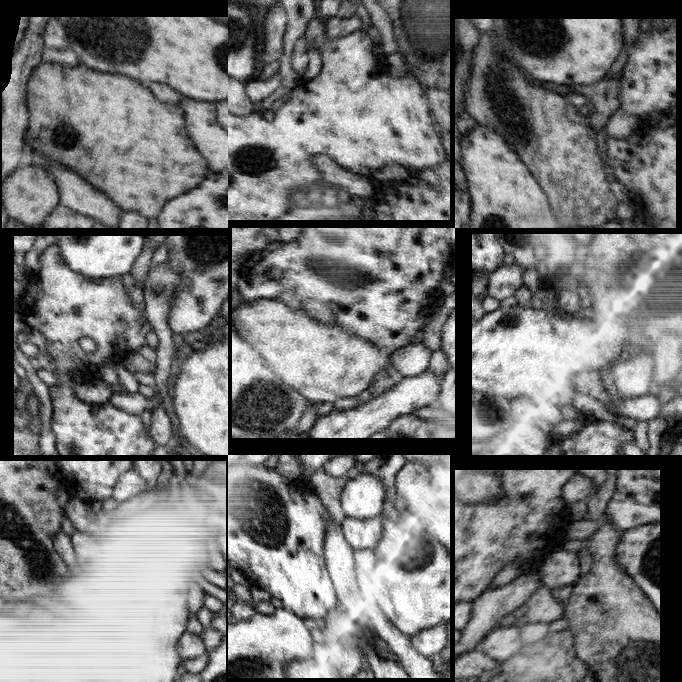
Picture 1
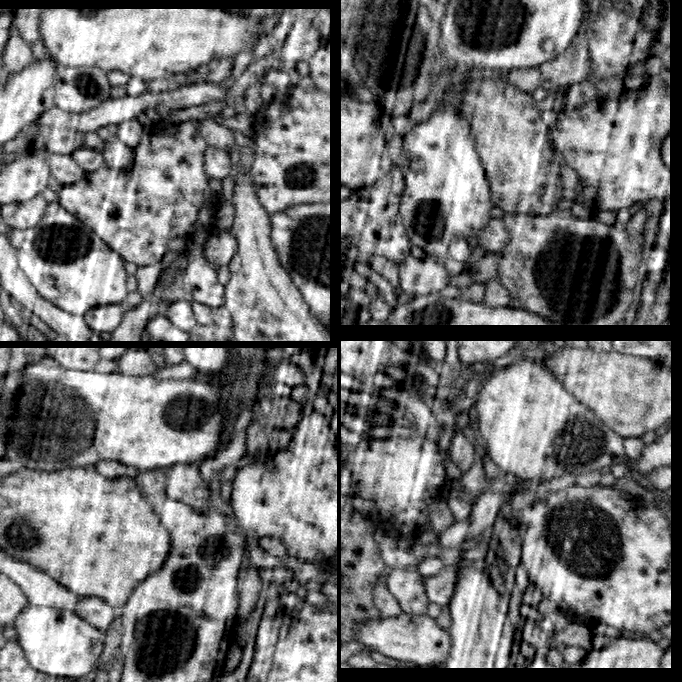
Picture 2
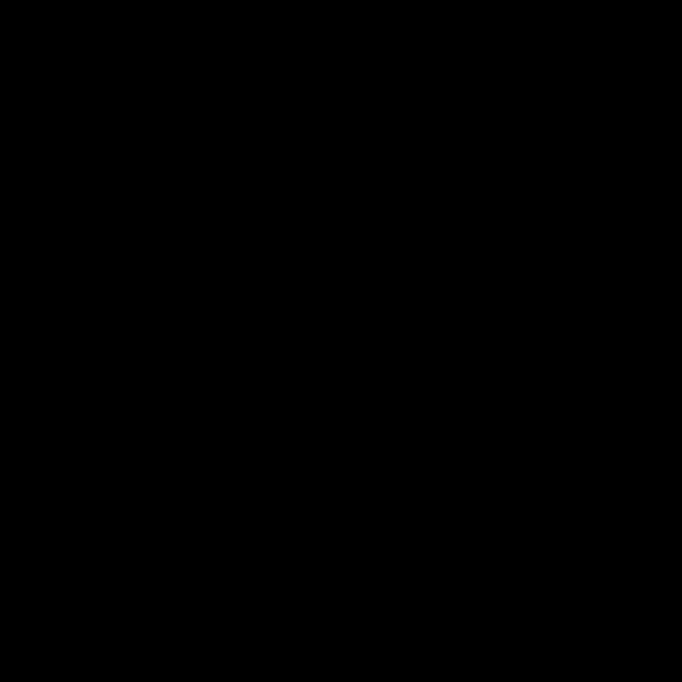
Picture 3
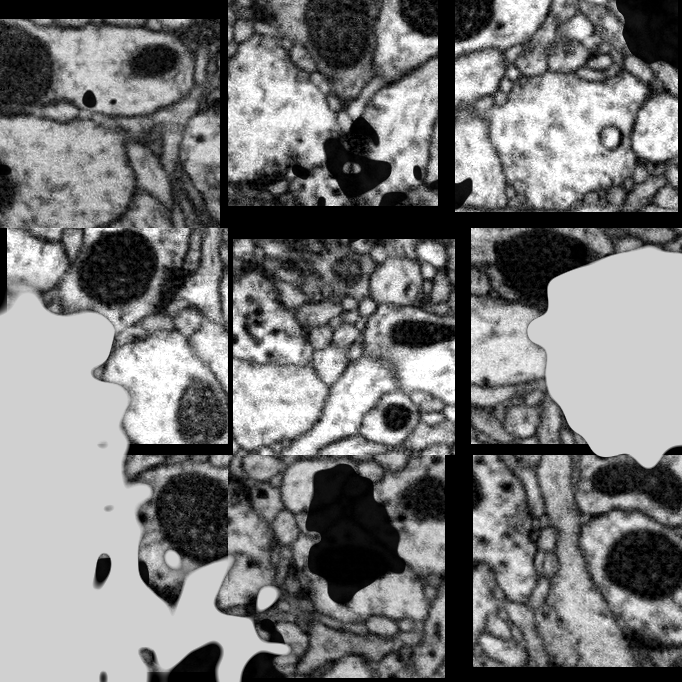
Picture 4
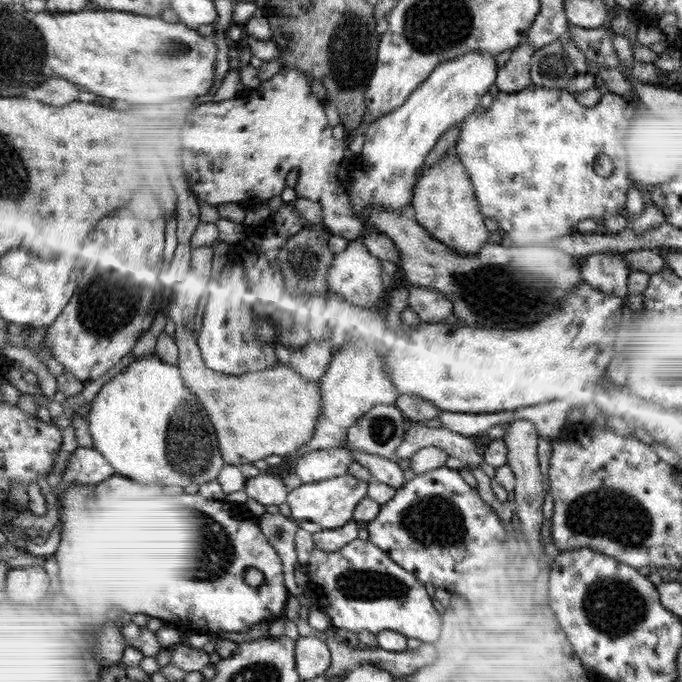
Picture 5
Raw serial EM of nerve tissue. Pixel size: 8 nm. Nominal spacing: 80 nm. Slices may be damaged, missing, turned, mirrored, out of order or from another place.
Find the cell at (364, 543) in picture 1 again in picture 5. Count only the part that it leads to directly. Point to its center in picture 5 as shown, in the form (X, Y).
(333, 540)

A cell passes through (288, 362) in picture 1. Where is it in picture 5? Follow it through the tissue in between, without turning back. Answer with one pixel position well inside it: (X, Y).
(270, 416)

